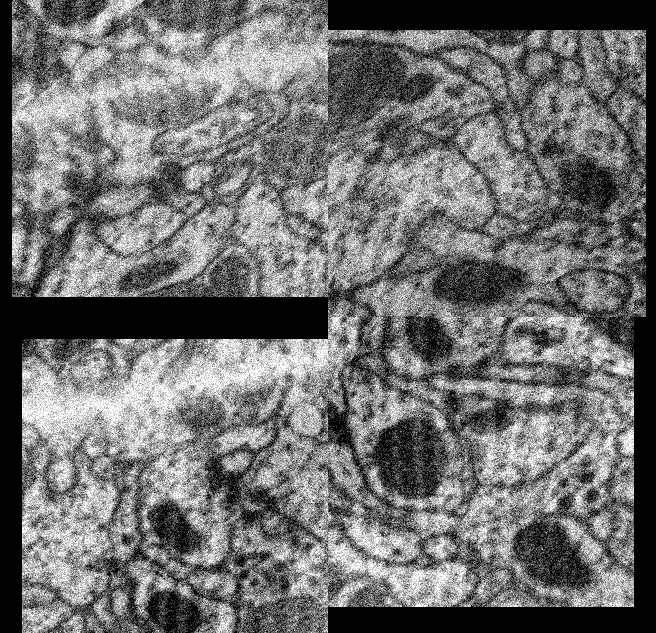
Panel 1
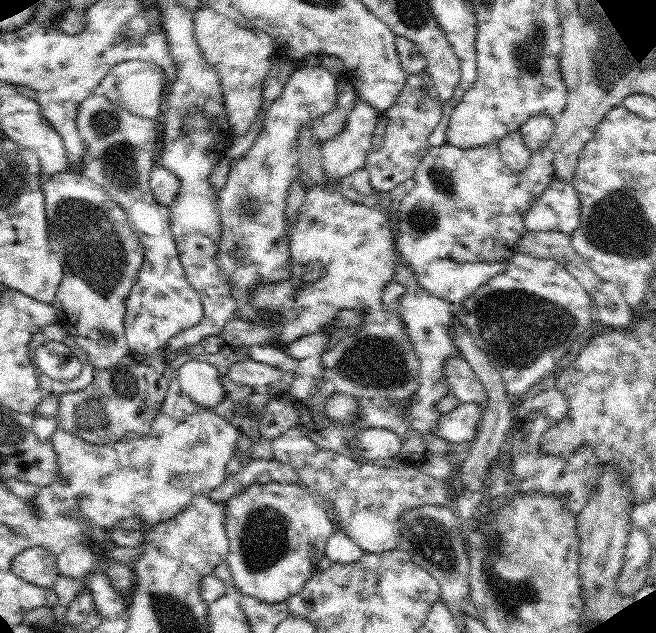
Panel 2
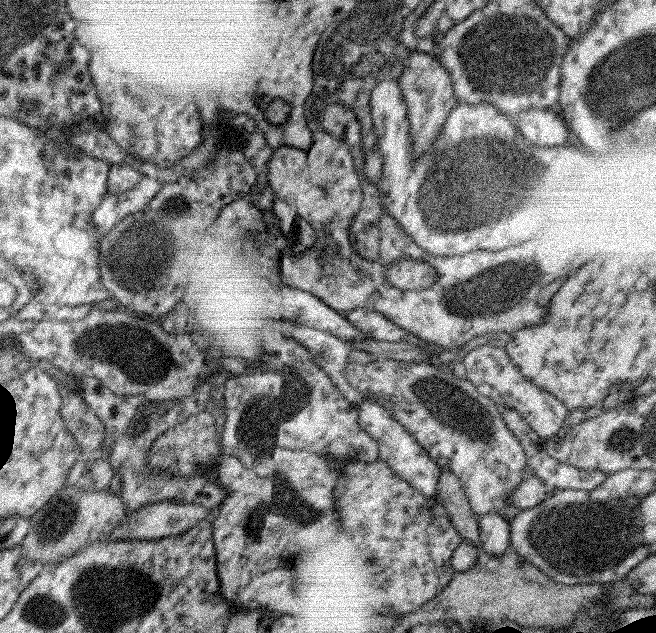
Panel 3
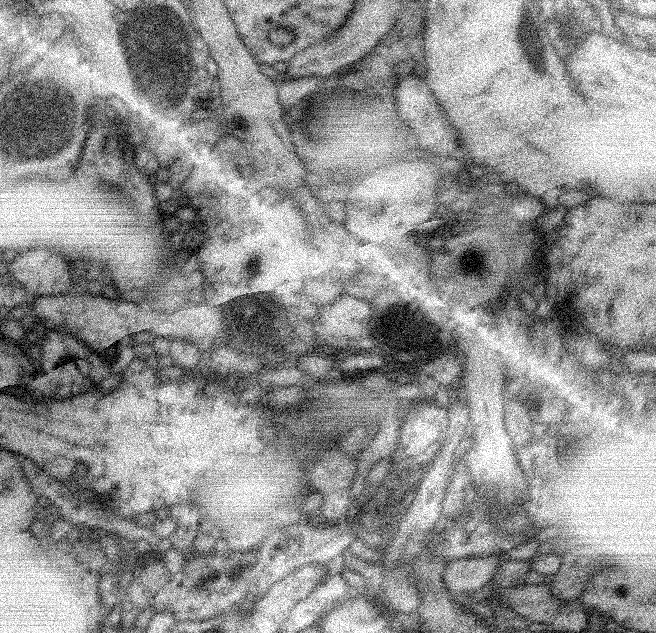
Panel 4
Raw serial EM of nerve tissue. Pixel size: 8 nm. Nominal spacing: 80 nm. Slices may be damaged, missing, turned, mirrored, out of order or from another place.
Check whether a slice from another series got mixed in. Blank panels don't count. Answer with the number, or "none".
4

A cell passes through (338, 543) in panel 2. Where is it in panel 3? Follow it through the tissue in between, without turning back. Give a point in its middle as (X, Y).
(112, 208)

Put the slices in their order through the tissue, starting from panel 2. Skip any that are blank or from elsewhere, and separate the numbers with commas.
2, 1, 3

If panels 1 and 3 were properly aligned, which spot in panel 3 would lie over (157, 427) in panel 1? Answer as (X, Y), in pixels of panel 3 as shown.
(204, 180)

